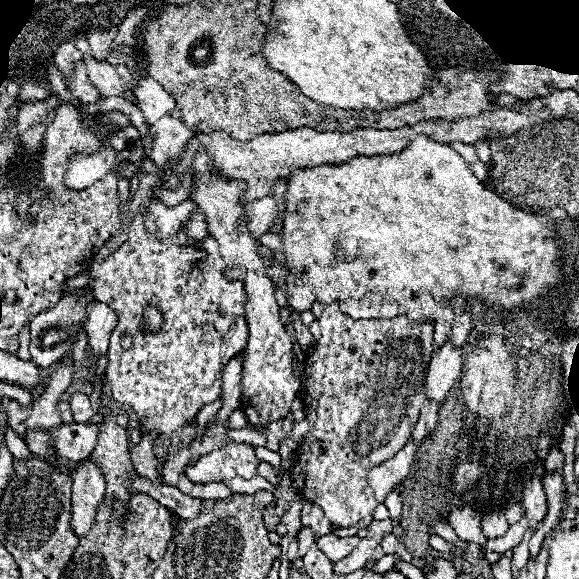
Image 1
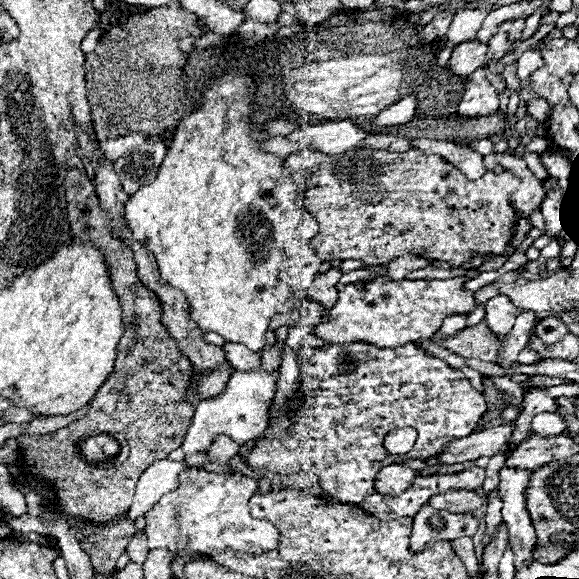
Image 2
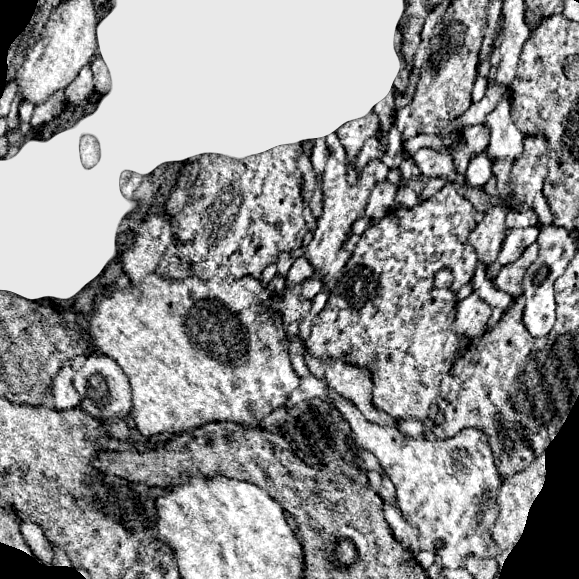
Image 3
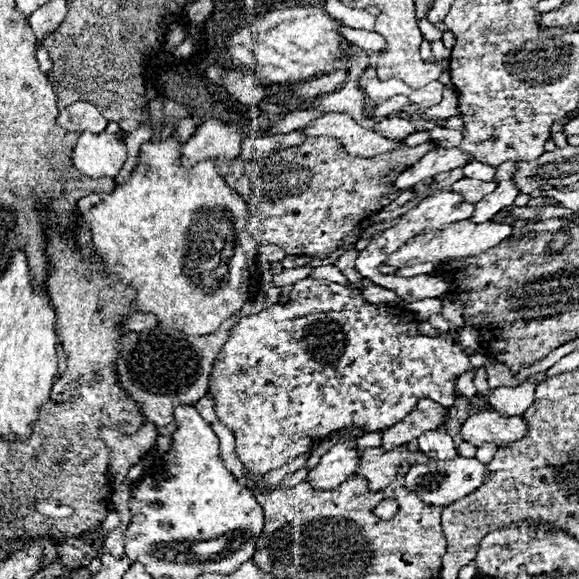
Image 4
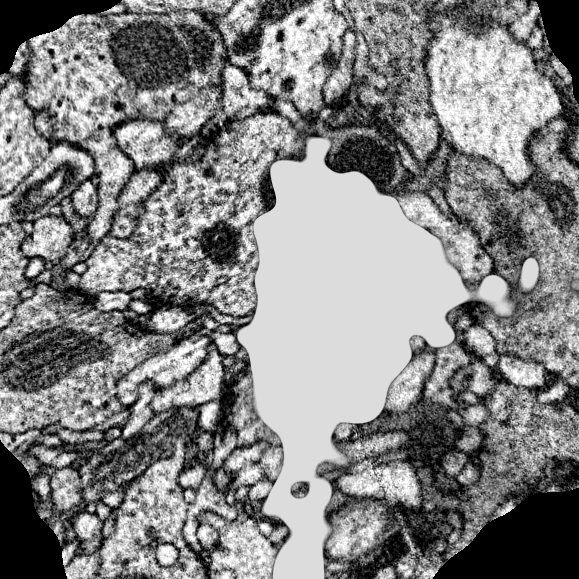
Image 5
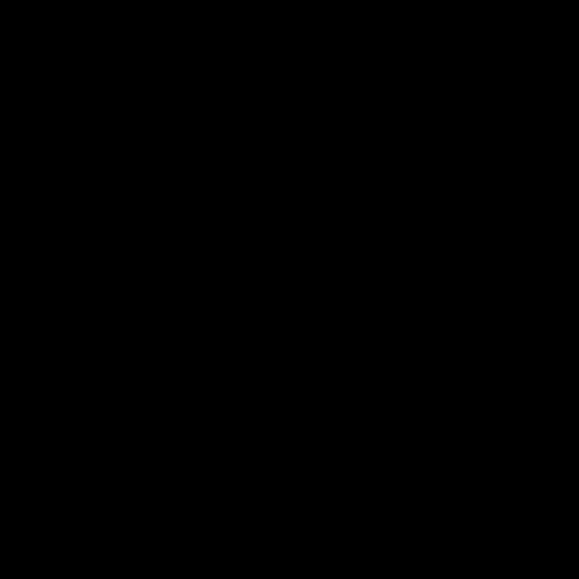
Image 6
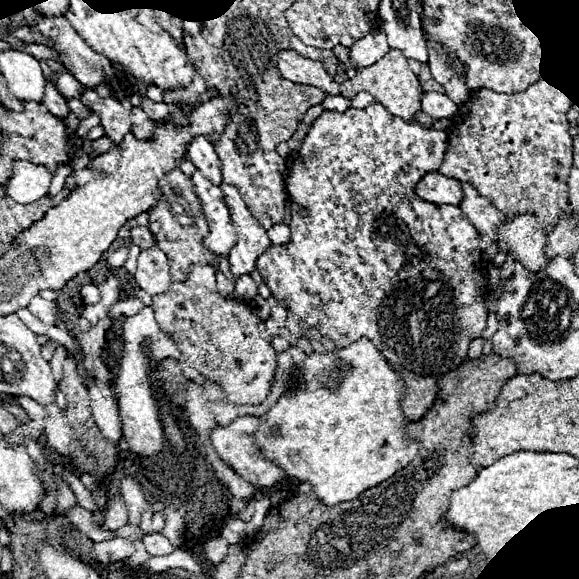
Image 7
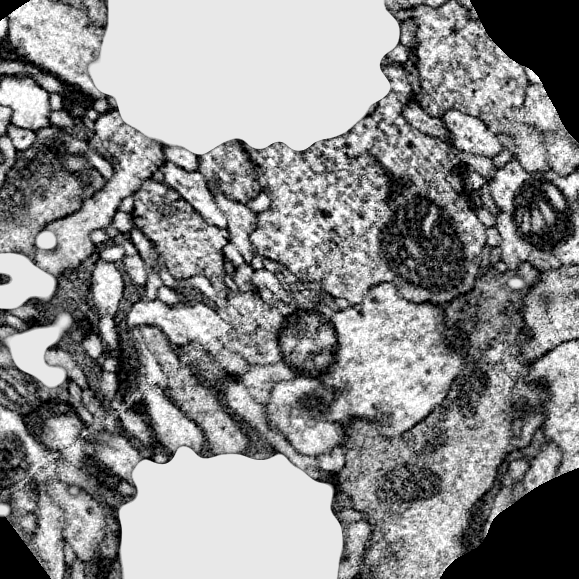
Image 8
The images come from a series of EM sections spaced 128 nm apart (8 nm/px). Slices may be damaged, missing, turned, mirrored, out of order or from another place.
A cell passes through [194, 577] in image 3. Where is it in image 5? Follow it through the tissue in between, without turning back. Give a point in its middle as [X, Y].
[486, 90]

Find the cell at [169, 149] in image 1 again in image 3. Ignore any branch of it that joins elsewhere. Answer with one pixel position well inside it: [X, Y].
[344, 204]

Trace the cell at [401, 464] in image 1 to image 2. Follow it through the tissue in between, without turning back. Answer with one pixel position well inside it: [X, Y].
[471, 164]

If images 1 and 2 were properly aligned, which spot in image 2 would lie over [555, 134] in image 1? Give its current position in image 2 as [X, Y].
[102, 77]

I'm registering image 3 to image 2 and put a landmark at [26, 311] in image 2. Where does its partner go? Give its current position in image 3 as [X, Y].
[179, 540]

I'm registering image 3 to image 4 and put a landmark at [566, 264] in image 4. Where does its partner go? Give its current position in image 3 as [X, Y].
[421, 59]

